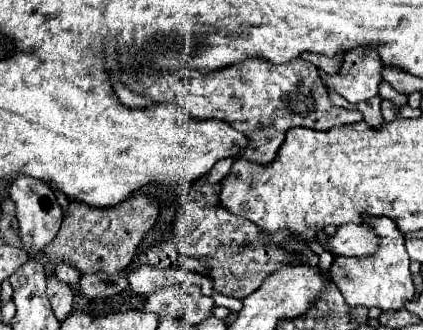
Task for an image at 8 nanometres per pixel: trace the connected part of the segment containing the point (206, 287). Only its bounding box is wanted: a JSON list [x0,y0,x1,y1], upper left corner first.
[127,267,213,295]

